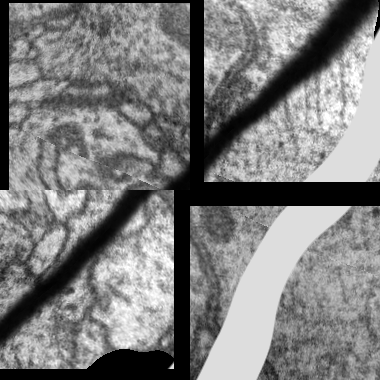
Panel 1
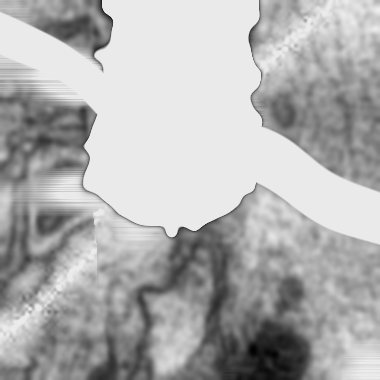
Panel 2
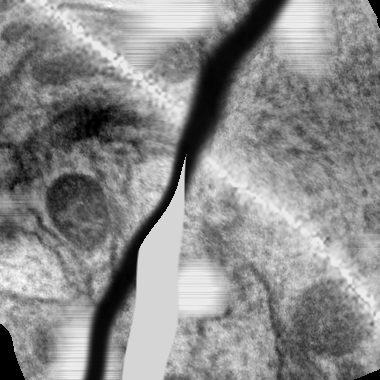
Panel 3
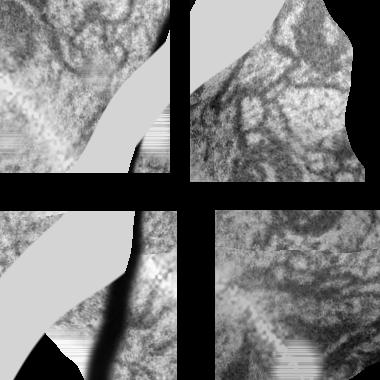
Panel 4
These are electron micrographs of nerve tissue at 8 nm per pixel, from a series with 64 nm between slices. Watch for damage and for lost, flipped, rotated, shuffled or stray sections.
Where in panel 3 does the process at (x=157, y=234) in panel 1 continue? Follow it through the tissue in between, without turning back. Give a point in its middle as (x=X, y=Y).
(x=244, y=355)

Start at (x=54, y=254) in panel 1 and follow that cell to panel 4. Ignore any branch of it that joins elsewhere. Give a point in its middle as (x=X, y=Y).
(x=251, y=114)

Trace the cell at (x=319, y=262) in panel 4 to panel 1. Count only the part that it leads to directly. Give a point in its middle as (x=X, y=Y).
(x=63, y=133)

